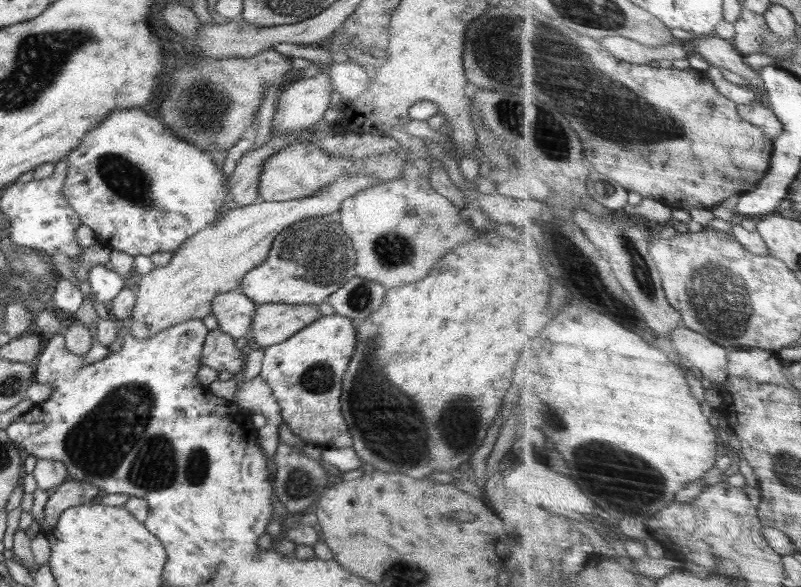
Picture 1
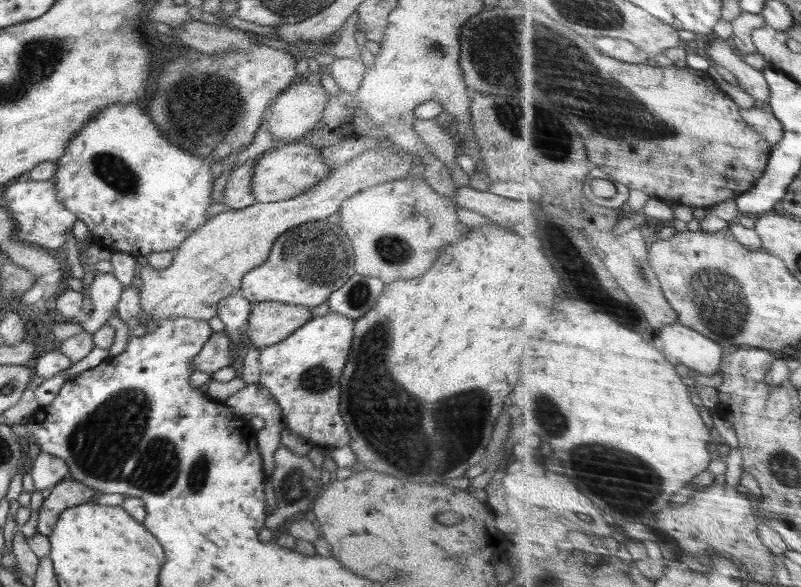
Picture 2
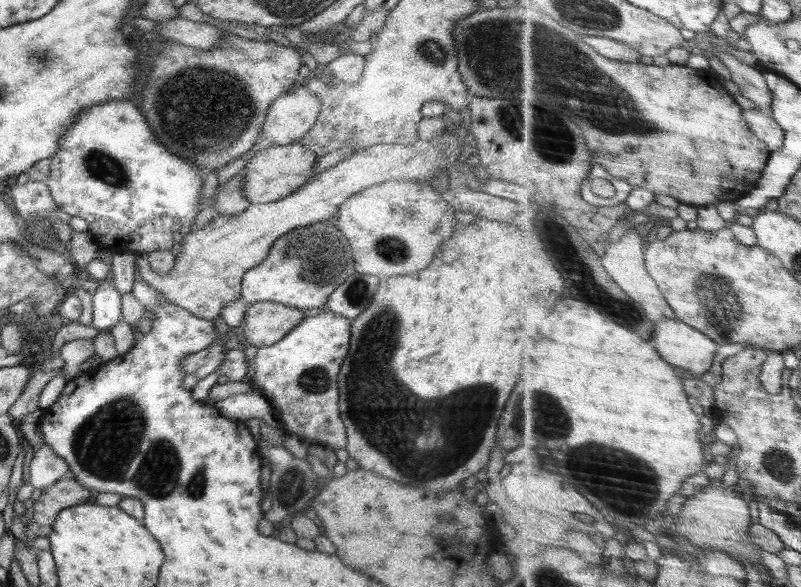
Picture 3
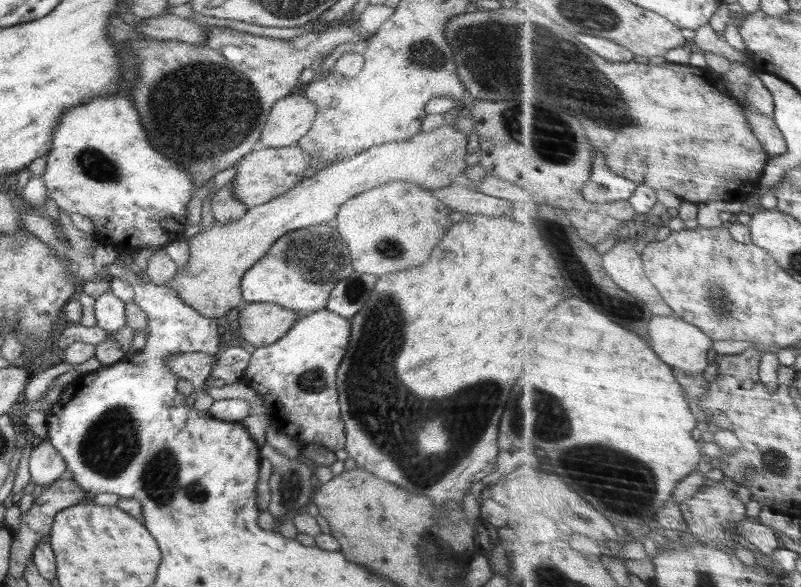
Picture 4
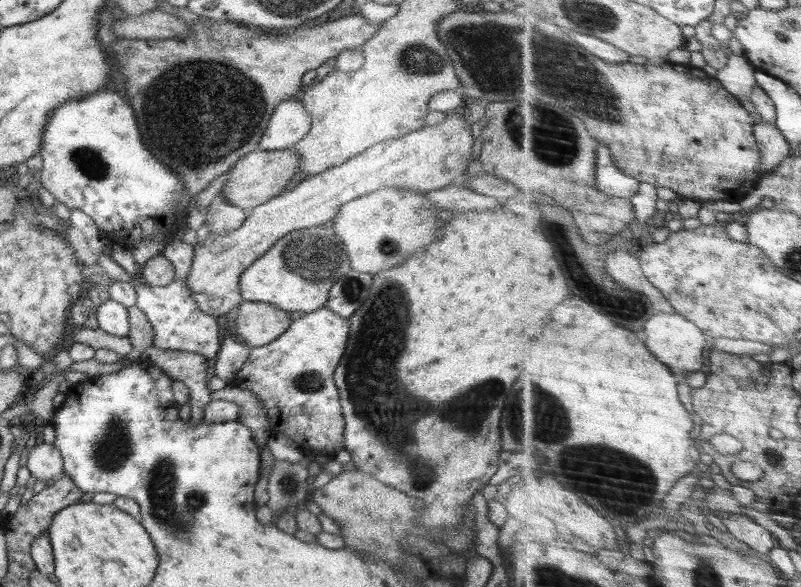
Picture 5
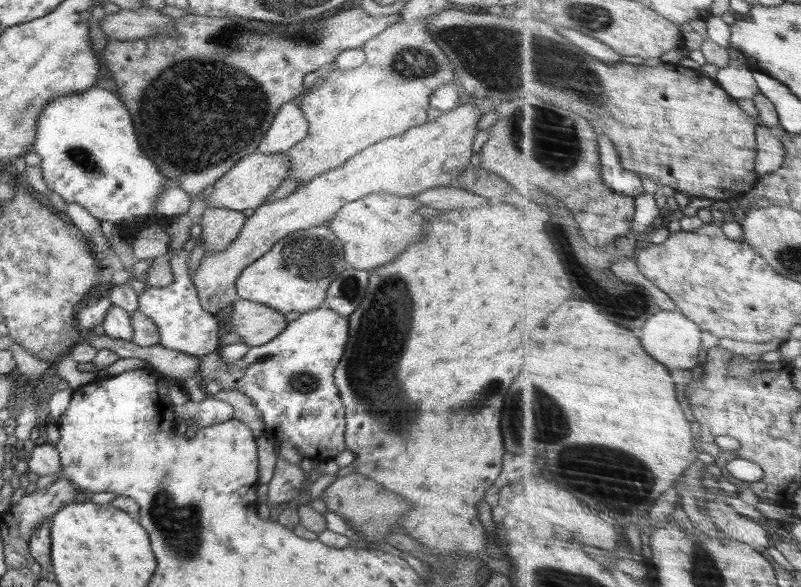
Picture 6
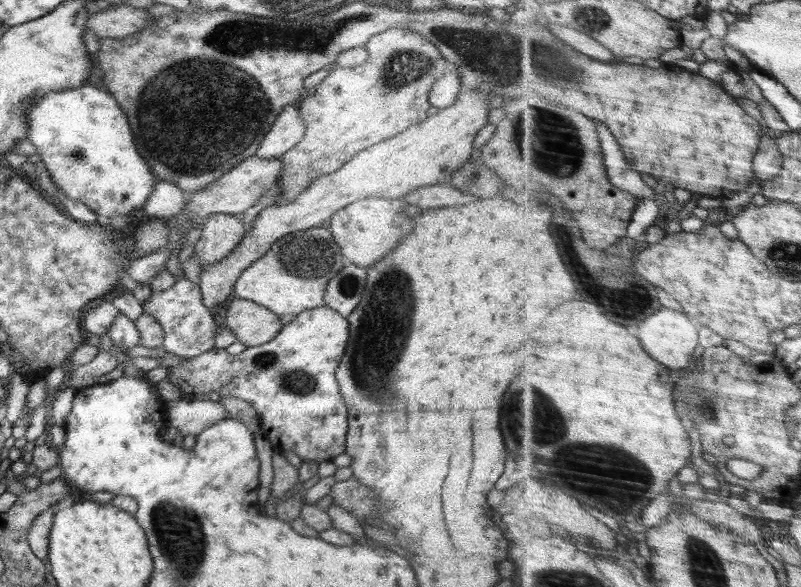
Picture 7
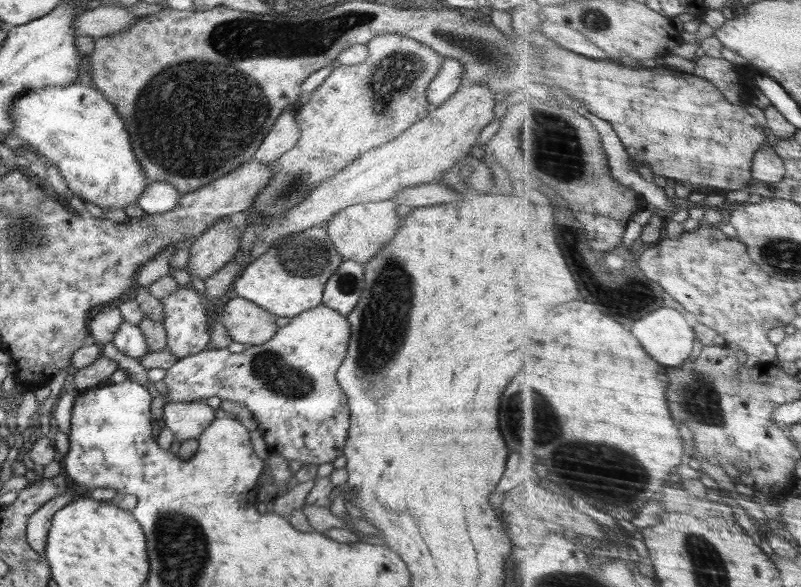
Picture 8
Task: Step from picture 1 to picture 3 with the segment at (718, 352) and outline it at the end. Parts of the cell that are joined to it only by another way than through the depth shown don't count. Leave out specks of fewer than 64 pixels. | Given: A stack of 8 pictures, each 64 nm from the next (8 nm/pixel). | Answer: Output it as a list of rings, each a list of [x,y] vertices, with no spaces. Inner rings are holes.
[[[666,318],[658,324],[656,342],[670,364],[684,366],[697,376],[712,370],[718,354],[716,340],[679,318]]]

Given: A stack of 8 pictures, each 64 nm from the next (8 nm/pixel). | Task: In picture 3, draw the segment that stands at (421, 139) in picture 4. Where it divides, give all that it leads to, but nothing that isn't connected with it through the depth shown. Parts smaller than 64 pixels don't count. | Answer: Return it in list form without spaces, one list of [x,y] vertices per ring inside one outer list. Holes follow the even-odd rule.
[[[441,132],[435,140],[422,140],[416,144],[377,144],[352,152],[336,166],[316,173],[306,184],[292,194],[264,204],[251,204],[239,215],[218,215],[195,231],[184,235],[180,256],[174,268],[160,276],[152,272],[148,253],[136,255],[138,280],[150,285],[154,291],[172,304],[185,308],[200,319],[216,320],[224,315],[224,306],[241,299],[241,281],[244,274],[266,259],[273,242],[292,229],[309,224],[334,221],[339,206],[350,196],[365,188],[386,181],[418,181],[430,183],[440,173],[450,172],[447,166],[457,162],[462,150],[461,135]]]

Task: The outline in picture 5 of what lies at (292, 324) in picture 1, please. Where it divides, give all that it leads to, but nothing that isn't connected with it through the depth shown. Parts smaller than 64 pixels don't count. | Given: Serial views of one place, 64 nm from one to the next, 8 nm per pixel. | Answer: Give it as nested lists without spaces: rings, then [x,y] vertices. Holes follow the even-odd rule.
[[[243,300],[238,307],[236,316],[236,335],[244,338],[244,343],[250,347],[266,346],[276,340],[277,336],[282,335],[282,332],[286,332],[290,324],[289,313],[281,308],[273,304]]]

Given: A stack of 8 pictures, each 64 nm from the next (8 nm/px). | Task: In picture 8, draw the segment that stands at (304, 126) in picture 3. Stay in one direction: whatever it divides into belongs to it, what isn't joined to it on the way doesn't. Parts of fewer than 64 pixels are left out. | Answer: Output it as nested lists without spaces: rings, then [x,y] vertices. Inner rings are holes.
[[[295,107],[286,108],[276,119],[253,156],[258,162],[272,164],[282,154],[296,146],[300,138],[300,127],[295,119]]]

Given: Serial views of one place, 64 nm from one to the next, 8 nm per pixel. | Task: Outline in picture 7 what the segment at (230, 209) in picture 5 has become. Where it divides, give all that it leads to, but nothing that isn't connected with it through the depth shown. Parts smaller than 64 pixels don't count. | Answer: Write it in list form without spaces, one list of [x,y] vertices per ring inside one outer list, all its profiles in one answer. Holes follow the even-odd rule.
[[[214,213],[208,215],[201,224],[201,236],[195,244],[194,259],[199,261],[199,265],[204,270],[212,264],[220,264],[226,256],[230,255],[233,248],[242,240],[245,235],[244,223],[236,215],[226,213]]]

